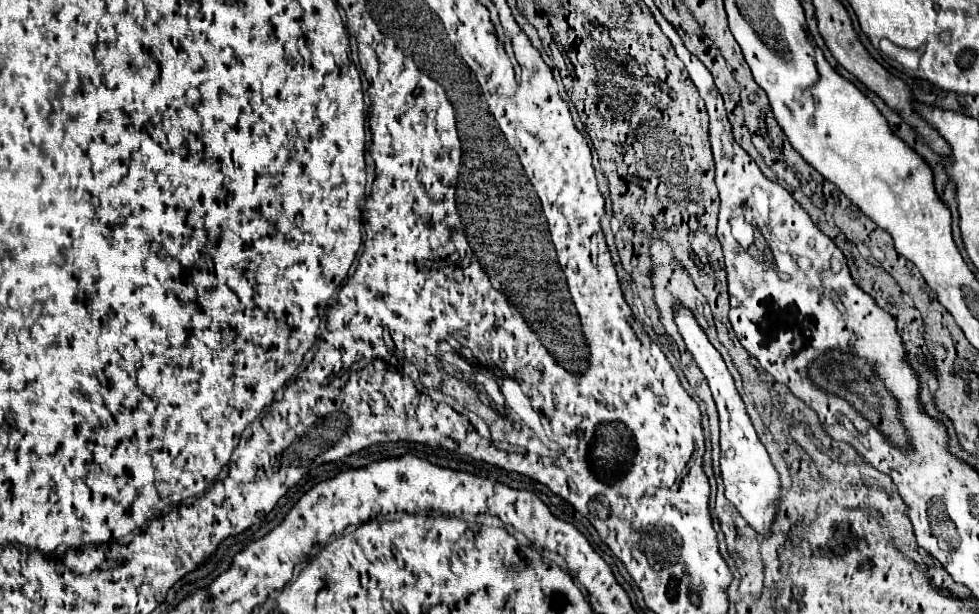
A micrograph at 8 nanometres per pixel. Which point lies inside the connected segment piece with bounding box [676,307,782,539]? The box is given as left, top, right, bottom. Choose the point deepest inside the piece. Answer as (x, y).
(752, 483)

